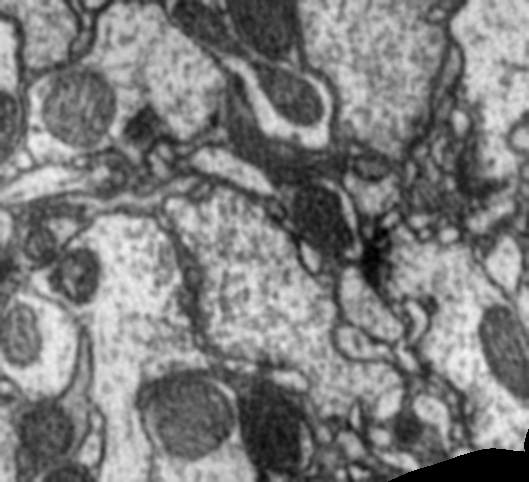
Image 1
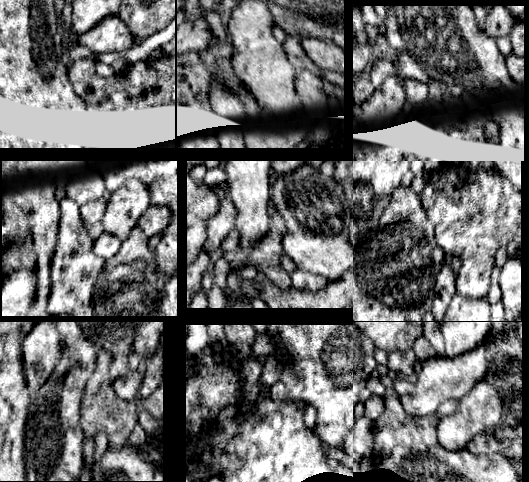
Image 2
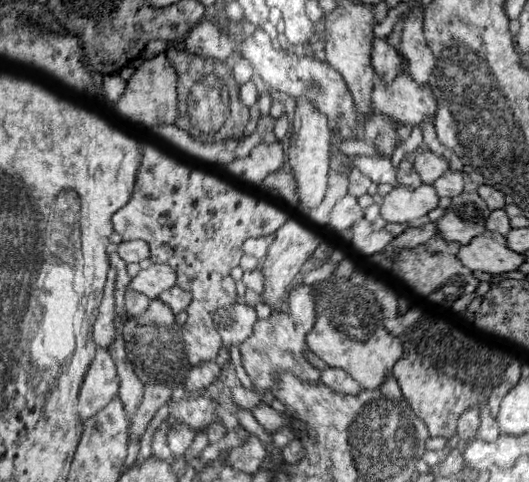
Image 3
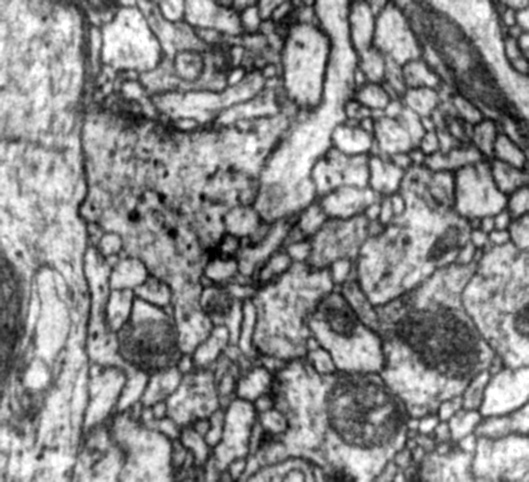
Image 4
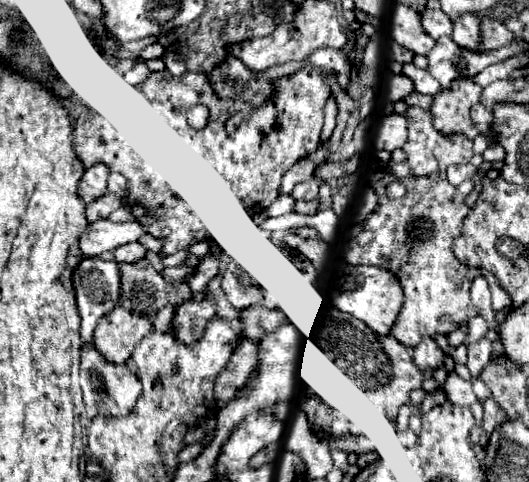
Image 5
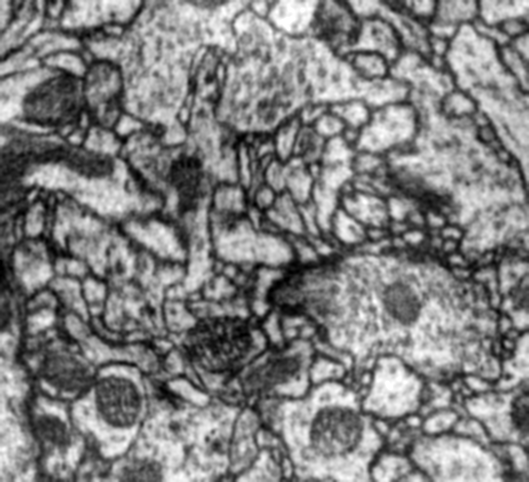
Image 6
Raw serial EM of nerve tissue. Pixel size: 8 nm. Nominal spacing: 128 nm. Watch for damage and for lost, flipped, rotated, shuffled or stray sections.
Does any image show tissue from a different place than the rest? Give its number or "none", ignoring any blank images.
1

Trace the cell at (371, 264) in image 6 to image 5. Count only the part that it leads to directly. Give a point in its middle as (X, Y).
(411, 235)

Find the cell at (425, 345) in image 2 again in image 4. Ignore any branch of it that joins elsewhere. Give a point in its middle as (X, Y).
(447, 411)

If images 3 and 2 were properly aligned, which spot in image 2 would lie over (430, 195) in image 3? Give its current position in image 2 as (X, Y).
(390, 101)

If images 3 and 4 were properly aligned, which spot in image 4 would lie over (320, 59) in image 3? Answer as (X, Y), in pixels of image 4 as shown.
(306, 8)

